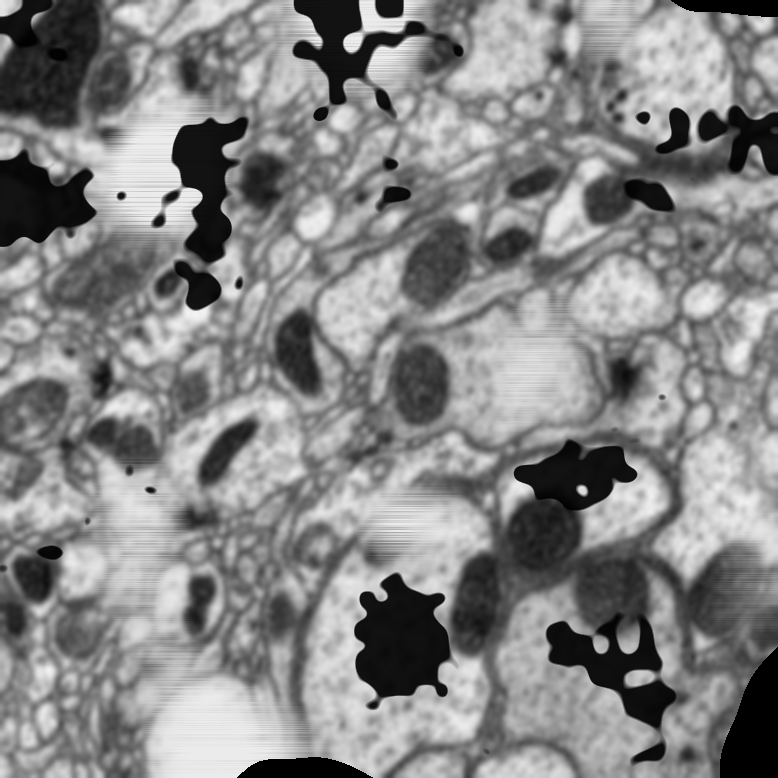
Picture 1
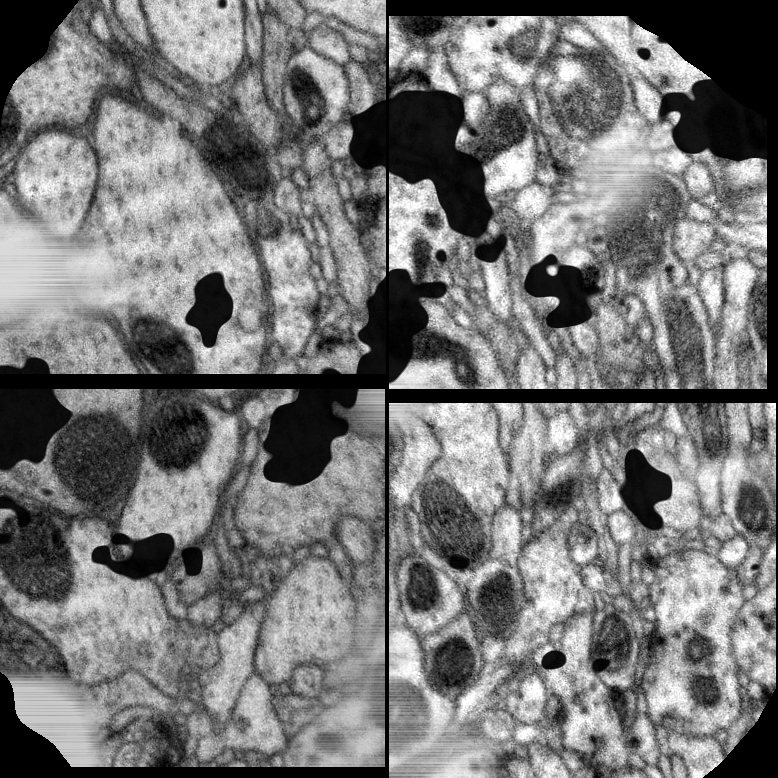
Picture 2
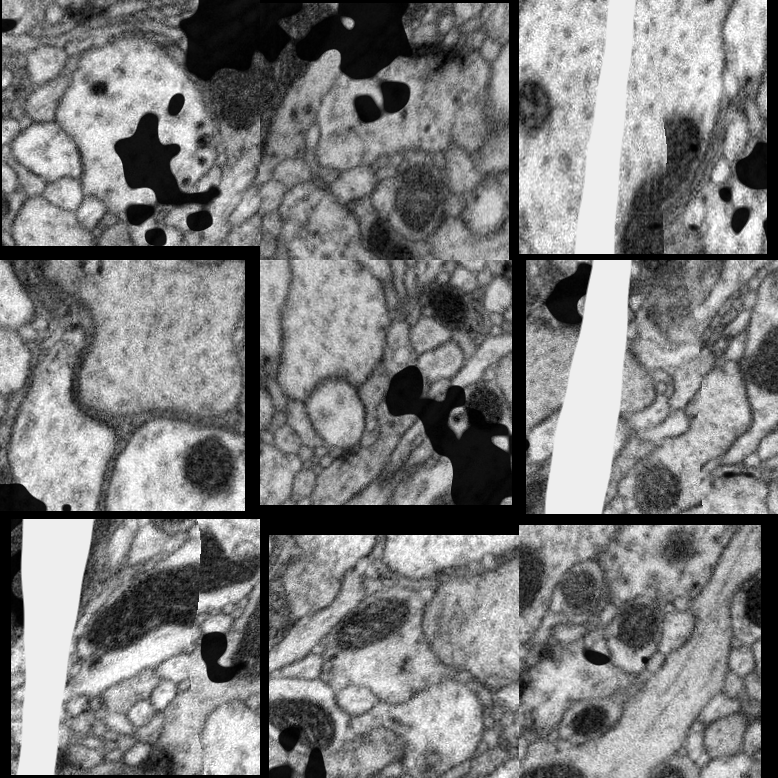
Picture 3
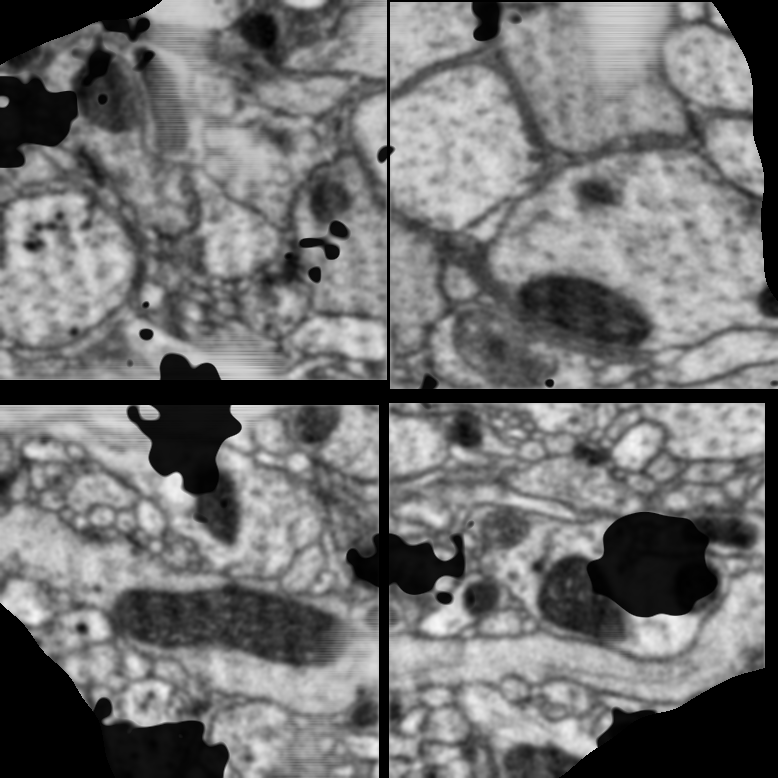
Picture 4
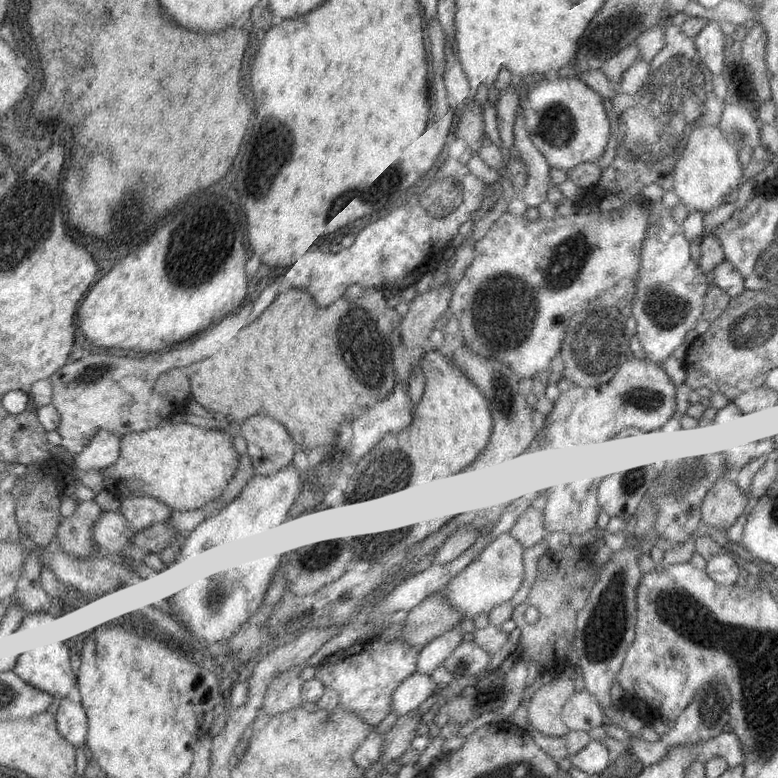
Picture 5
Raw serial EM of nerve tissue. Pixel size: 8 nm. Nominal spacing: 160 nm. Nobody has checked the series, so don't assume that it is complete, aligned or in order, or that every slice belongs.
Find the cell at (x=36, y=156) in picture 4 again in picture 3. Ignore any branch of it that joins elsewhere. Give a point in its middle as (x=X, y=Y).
(x=45, y=63)

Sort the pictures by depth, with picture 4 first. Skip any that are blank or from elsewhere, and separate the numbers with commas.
4, 3, 5, 1, 2

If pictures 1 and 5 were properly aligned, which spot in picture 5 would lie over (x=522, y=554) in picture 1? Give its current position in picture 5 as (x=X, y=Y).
(x=214, y=236)

